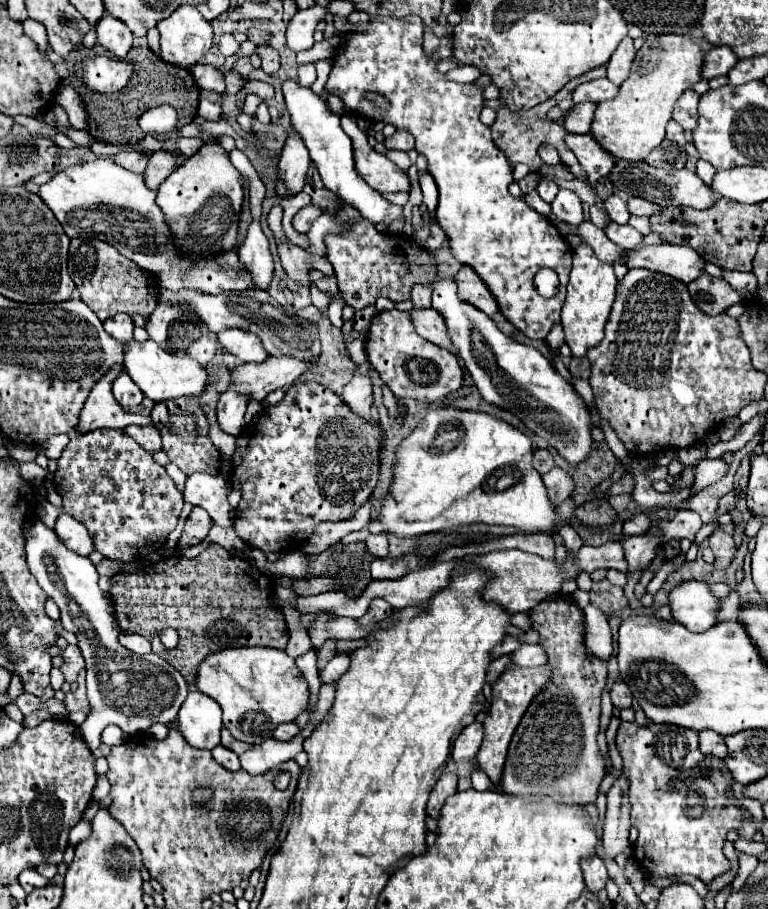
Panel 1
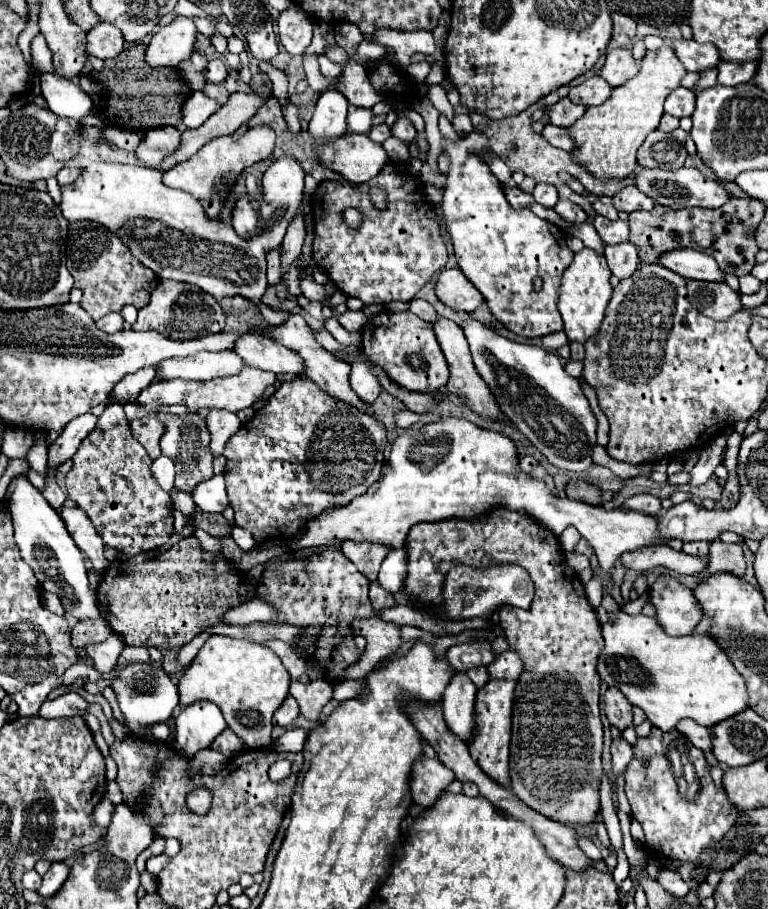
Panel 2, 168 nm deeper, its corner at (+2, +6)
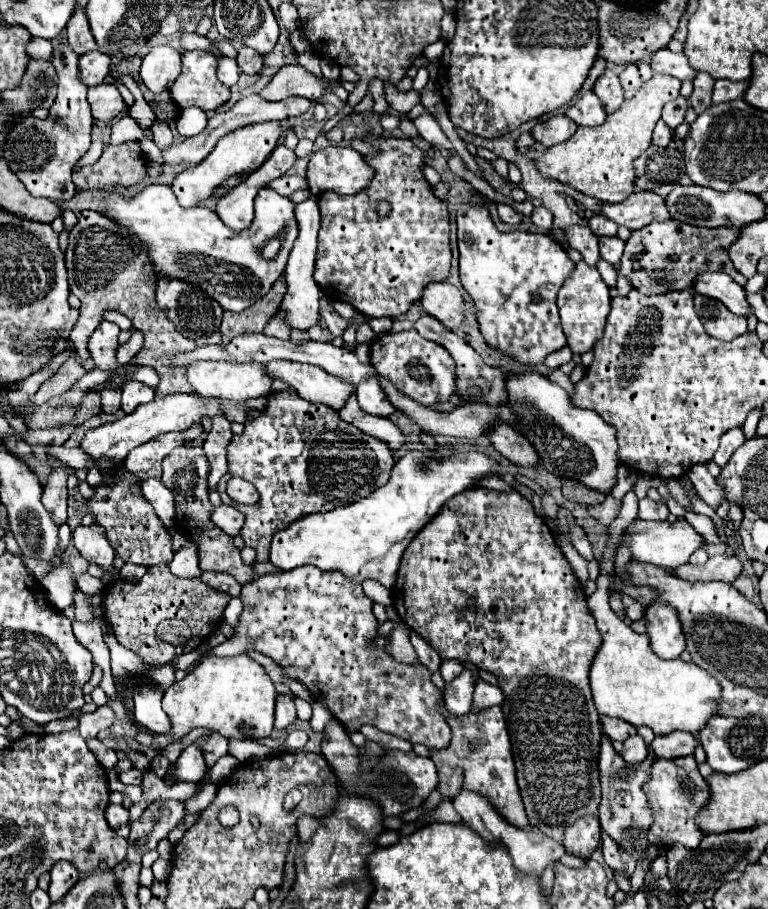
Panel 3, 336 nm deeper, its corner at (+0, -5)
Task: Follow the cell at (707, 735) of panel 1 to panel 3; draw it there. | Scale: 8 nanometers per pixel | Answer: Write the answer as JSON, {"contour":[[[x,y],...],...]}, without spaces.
{"contour":[[[674,731],[670,735],[658,735],[652,743],[650,749],[654,751],[656,757],[666,757],[666,759],[674,759],[674,757],[684,757],[684,755],[692,755],[696,751],[696,737],[692,733],[686,731]]]}

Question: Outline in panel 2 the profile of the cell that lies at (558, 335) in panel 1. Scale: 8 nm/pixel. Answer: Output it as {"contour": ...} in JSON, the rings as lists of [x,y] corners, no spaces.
{"contour":[[[556,332],[556,334],[550,334],[550,336],[544,336],[542,338],[542,346],[546,350],[550,350],[550,352],[556,352],[564,344],[568,344],[568,338],[566,338],[564,332]]]}

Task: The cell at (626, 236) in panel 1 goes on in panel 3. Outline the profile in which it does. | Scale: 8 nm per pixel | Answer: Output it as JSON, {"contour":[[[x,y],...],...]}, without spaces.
{"contour":[[[600,237],[600,255],[614,267],[618,267],[624,251],[624,241],[618,237]]]}

